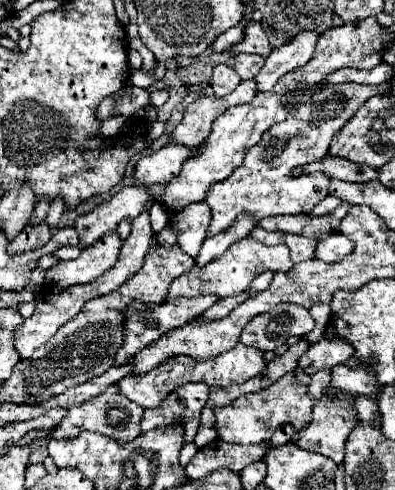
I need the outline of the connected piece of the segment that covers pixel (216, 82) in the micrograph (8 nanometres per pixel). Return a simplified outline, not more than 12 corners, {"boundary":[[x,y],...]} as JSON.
{"boundary":[[216,65],[212,89],[216,97],[230,95],[242,79],[234,69]]}

